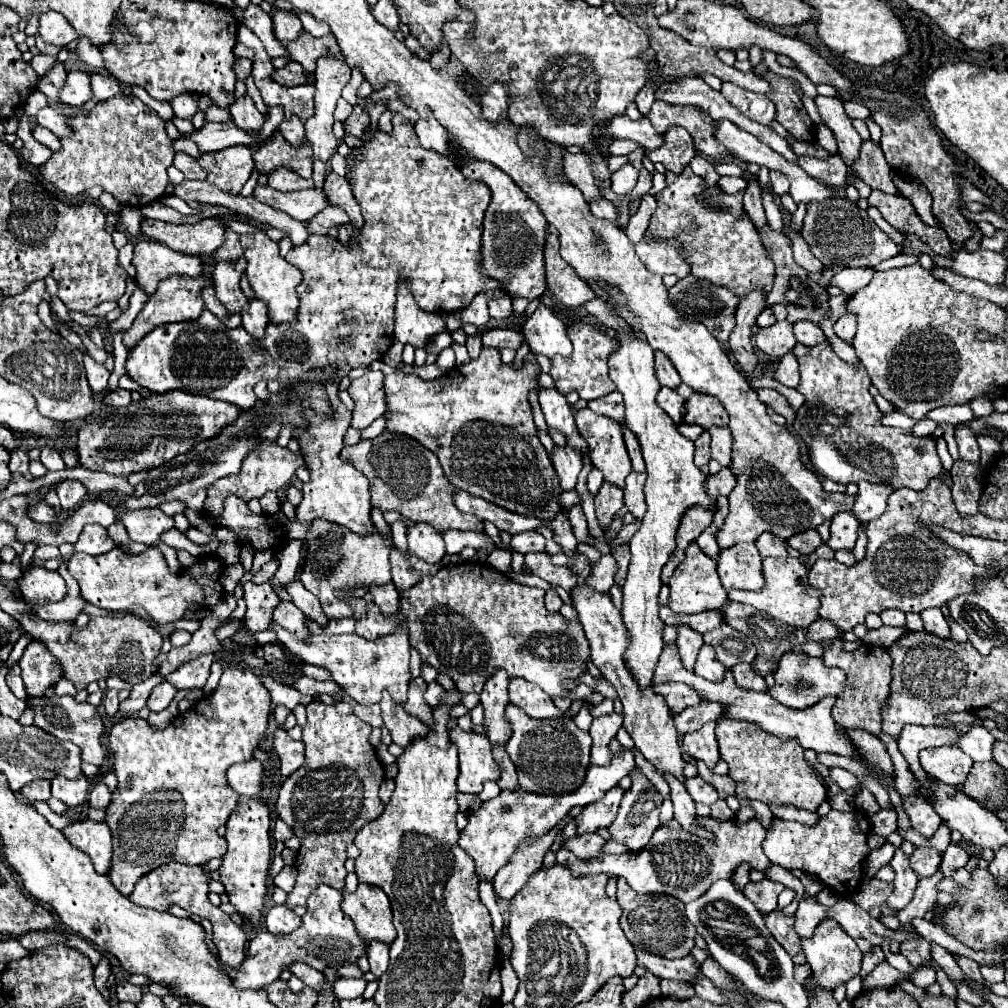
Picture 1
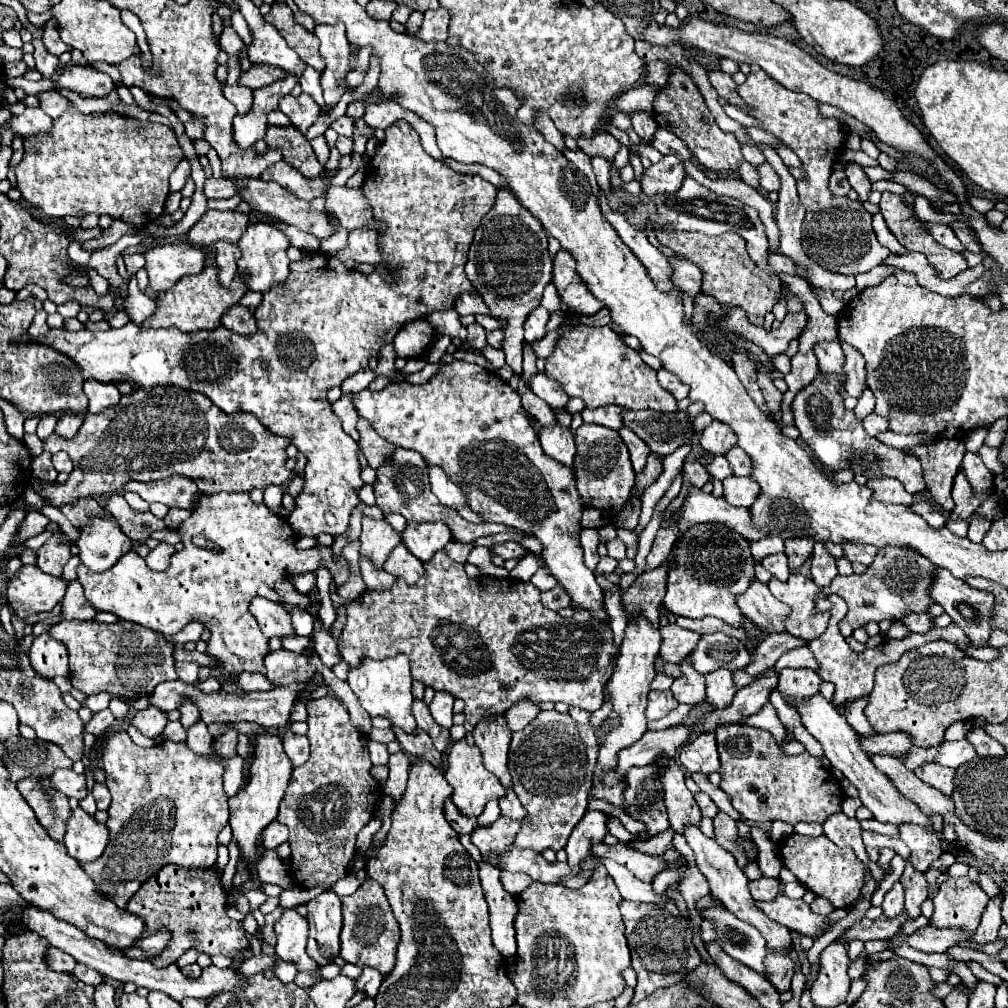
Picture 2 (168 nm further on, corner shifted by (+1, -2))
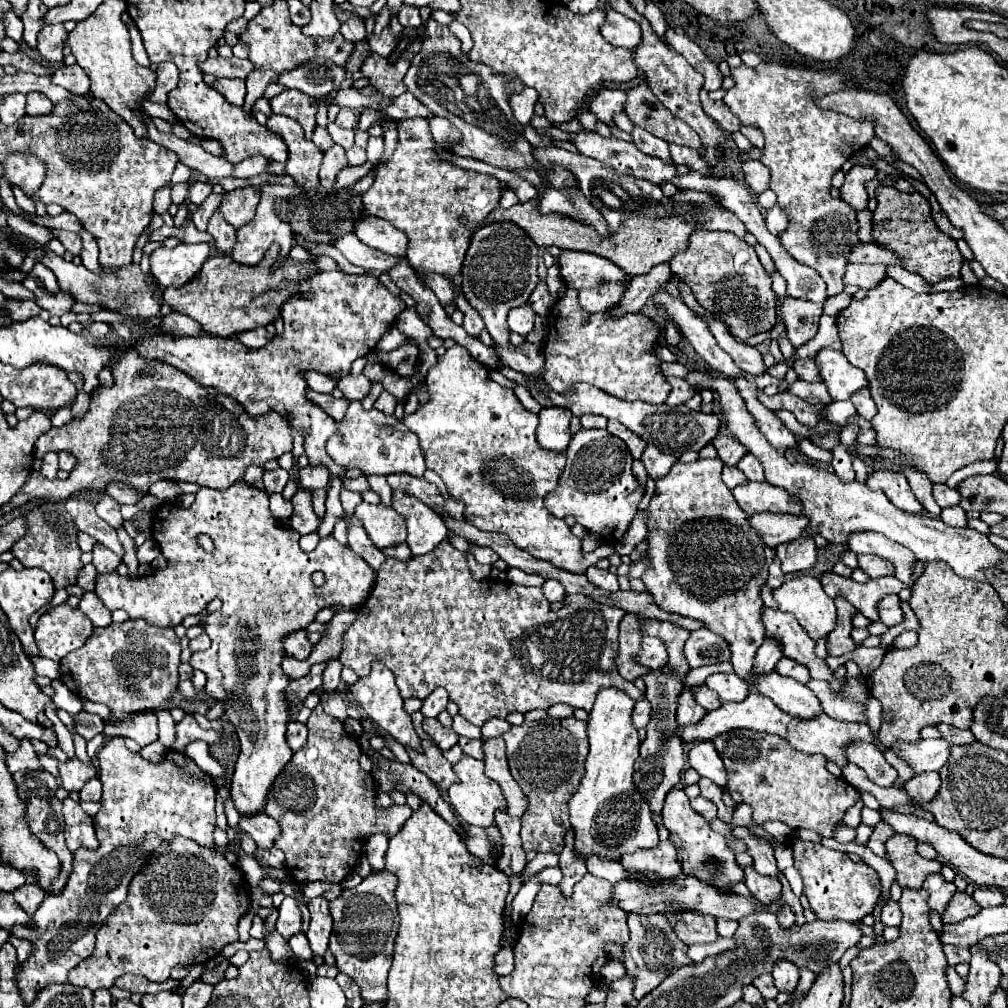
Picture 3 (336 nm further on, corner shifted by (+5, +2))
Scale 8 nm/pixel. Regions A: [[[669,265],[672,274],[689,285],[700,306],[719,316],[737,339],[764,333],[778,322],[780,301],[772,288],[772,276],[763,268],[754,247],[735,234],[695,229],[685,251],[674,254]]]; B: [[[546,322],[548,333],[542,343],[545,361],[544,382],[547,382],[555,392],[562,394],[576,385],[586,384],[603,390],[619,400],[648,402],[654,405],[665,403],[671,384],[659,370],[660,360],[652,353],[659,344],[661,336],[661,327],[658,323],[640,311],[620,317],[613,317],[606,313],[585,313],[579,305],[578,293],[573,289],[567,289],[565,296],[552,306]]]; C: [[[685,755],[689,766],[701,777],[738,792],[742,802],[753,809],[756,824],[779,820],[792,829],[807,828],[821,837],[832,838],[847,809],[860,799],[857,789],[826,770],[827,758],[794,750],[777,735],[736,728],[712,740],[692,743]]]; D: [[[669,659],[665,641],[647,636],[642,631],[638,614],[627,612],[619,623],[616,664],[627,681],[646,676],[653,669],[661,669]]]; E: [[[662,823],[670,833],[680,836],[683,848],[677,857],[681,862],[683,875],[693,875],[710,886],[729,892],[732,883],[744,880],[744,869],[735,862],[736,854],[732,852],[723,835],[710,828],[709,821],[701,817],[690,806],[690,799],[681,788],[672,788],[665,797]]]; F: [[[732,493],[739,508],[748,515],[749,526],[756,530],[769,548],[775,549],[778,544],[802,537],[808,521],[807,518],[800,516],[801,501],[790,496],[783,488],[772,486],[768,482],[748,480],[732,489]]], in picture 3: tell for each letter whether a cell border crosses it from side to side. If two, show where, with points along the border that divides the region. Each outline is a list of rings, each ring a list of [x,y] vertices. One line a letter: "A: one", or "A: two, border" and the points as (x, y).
A: one
B: one
C: two, border (712, 740), (726, 771), (726, 786)
D: two, border (645, 634), (636, 659), (652, 669)
E: one
F: two, border (748, 515), (755, 511), (766, 510), (799, 515)

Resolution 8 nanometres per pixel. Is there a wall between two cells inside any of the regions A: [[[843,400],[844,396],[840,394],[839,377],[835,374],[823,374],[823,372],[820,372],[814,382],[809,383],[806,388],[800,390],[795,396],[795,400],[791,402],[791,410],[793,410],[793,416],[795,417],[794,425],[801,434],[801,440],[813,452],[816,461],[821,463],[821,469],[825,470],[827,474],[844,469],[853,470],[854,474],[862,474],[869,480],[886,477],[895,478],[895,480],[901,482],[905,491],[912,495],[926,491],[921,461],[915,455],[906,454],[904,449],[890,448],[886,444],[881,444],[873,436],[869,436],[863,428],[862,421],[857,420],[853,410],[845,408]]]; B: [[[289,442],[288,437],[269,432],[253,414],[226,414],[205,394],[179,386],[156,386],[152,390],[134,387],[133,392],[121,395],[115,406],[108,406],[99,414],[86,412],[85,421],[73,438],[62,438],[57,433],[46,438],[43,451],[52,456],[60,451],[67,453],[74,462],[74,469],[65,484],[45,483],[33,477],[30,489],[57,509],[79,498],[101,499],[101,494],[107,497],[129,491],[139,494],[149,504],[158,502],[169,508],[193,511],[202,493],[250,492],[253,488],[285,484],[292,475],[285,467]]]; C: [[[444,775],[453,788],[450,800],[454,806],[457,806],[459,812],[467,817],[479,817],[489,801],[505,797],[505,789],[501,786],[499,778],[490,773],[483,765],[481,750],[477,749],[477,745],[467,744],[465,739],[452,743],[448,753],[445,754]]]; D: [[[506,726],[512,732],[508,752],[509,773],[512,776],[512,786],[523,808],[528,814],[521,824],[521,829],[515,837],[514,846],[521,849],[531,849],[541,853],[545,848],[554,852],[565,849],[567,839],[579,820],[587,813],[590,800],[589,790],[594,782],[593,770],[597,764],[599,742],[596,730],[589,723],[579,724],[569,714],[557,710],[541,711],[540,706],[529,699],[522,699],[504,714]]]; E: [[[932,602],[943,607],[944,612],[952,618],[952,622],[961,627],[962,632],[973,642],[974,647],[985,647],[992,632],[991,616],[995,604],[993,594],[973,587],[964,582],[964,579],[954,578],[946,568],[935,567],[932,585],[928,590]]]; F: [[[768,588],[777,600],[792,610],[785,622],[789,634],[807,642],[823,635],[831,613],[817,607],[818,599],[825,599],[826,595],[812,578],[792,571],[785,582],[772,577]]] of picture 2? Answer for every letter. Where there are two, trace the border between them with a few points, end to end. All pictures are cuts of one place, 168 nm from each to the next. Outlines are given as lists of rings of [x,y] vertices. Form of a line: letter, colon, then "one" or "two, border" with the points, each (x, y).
A: one
B: two, border (123, 490), (131, 480), (154, 481), (178, 473), (189, 477), (202, 492)
C: one
D: two, border (540, 710), (527, 725), (512, 733)
E: one
F: one

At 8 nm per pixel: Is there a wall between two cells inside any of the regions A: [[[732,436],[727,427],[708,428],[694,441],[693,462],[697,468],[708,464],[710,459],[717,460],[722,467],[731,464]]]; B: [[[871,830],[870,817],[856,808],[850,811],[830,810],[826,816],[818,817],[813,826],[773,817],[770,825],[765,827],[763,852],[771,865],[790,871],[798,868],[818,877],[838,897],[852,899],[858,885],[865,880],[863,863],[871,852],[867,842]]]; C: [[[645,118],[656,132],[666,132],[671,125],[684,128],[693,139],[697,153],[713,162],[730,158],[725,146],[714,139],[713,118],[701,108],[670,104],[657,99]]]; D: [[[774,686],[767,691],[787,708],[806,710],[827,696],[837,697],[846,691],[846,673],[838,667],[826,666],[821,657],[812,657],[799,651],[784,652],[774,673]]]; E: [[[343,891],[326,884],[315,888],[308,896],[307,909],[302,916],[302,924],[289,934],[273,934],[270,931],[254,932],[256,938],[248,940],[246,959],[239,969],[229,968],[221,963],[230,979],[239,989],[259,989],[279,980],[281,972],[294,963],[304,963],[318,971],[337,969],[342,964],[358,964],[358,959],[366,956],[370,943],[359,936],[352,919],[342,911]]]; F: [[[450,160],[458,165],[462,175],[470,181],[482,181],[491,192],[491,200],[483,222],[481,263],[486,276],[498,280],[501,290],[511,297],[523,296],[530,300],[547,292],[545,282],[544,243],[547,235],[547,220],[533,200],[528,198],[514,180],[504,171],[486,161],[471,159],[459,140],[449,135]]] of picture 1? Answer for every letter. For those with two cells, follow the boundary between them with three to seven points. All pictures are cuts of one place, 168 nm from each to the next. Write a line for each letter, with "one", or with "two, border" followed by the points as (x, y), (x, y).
A: two, border (707, 431), (710, 437), (711, 458)
B: one
C: one
D: one
E: one
F: one

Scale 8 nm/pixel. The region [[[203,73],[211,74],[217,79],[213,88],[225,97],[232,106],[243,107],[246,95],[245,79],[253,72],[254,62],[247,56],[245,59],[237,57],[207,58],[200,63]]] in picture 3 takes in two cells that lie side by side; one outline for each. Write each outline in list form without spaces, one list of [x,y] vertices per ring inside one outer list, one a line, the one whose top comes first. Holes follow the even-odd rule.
[[[219,56],[218,58],[207,58],[200,63],[200,68],[203,73],[211,74],[217,79],[241,79],[245,80],[255,68],[254,62],[251,62],[247,56],[245,59],[237,57],[225,58]]]
[[[220,78],[215,80],[213,88],[232,106],[243,107],[246,95],[245,80]]]

